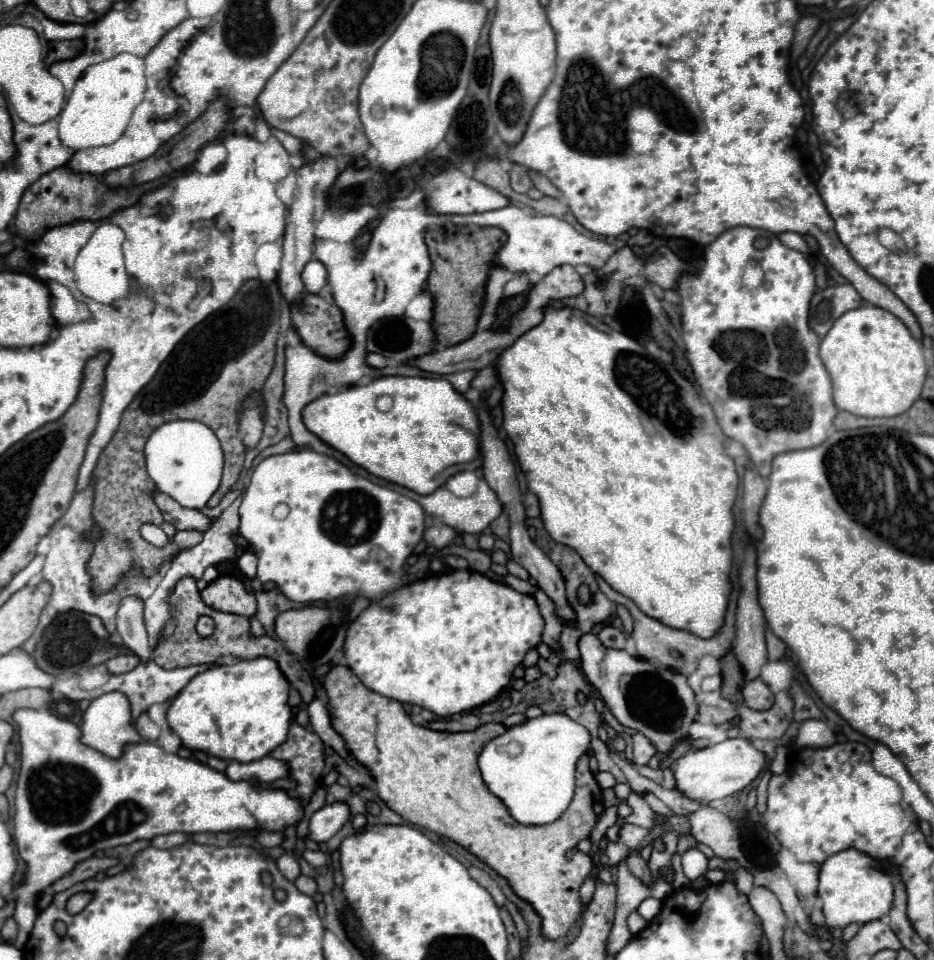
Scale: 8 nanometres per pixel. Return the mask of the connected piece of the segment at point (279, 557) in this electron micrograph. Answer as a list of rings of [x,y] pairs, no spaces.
[[[294,450],[264,458],[256,466],[240,506],[240,534],[254,546],[258,556],[258,580],[276,582],[278,590],[294,602],[328,602],[344,594],[380,600],[406,586],[402,566],[412,554],[414,544],[422,540],[424,510],[408,496],[354,474],[348,466],[330,456],[312,450]]]

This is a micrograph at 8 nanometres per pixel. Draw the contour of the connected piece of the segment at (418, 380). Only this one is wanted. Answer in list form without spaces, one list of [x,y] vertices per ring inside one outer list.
[[[384,376],[384,378],[378,378],[374,380],[372,384],[366,384],[366,386],[350,386],[346,388],[344,392],[338,392],[338,394],[324,394],[320,396],[318,400],[310,402],[304,412],[304,424],[310,432],[314,432],[318,438],[322,438],[326,444],[330,444],[332,448],[340,450],[342,454],[346,454],[354,464],[362,466],[364,470],[368,470],[370,474],[378,476],[378,478],[384,478],[388,482],[394,482],[394,484],[400,484],[400,486],[406,486],[410,490],[414,490],[416,494],[432,494],[432,490],[438,490],[440,486],[444,486],[444,482],[456,474],[456,472],[462,472],[462,470],[476,470],[480,468],[480,462],[482,462],[482,456],[480,456],[480,444],[478,444],[478,436],[476,432],[478,430],[478,418],[474,414],[474,408],[472,404],[458,392],[454,390],[454,386],[444,380],[444,378],[424,378],[424,376]]]

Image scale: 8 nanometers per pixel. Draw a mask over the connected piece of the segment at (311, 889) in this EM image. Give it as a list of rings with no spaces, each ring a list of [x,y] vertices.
[[[298,876],[298,880],[294,882],[296,888],[308,896],[314,896],[316,894],[316,880],[310,878],[310,876]]]

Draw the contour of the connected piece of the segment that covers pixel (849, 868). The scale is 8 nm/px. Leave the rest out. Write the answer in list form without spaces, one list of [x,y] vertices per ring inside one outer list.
[[[842,850],[838,854],[832,854],[820,868],[820,882],[818,882],[818,894],[824,902],[822,910],[826,916],[826,924],[830,928],[844,928],[850,922],[872,922],[880,920],[888,914],[894,898],[894,886],[892,876],[884,870],[880,870],[876,864],[878,860],[870,858],[864,852],[858,850]]]

